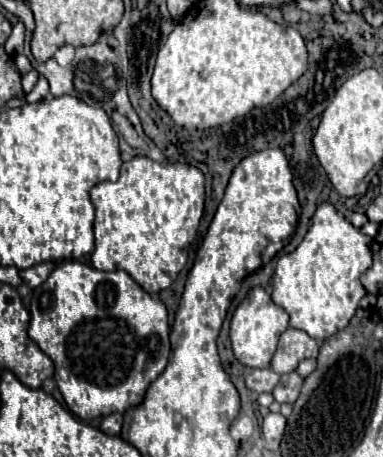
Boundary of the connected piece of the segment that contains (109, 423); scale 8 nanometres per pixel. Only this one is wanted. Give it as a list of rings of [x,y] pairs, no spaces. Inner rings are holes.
[[[109,414],[101,420],[101,430],[105,434],[113,434],[117,436],[121,432],[121,424],[123,424],[123,416],[121,414]]]

